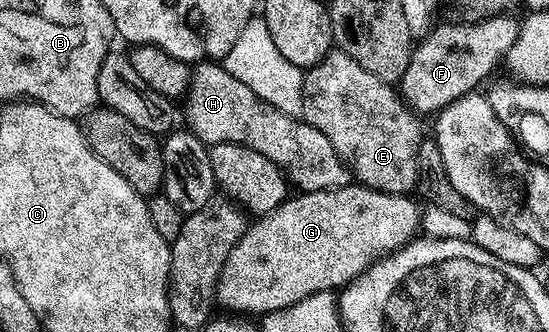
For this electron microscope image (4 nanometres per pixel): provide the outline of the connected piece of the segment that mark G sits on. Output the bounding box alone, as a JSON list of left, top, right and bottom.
[216,183,420,315]

